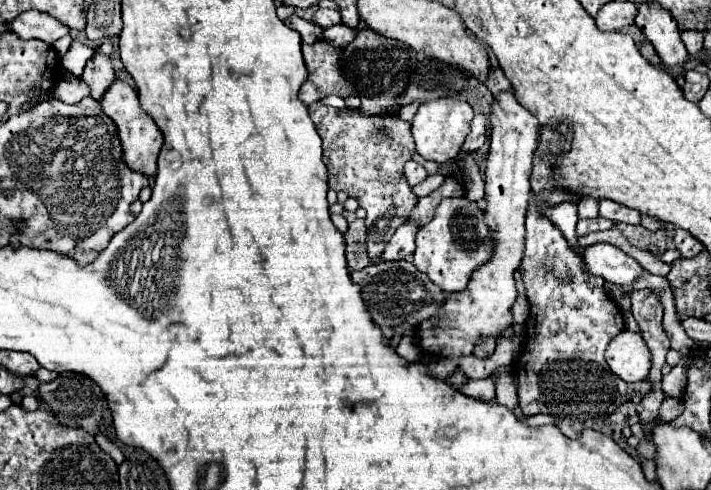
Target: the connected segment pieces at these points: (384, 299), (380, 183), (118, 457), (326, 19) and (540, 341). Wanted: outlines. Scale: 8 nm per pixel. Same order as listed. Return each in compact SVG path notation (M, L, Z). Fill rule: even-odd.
M379 261L367 265L361 271L351 273L351 281L361 287L361 297L371 313L371 319L379 327L393 327L399 323L417 325L423 319L437 313L437 305L443 303L445 291L431 283L425 273L419 273L411 261Z
M313 103L309 115L323 139L329 187L345 191L367 211L367 253L375 259L383 251L383 243L393 237L395 229L407 221L407 215L417 205L417 195L403 175L403 165L413 159L415 153L411 123L399 115L365 115L361 109L335 109L321 103Z
M101 433L95 435L95 441L97 441L97 445L99 445L99 447L101 447L101 449L103 449L103 451L105 451L105 453L107 453L107 455L117 463L117 465L123 463L125 460L124 454L121 453L121 451L119 451L119 449L117 449L117 447L115 447L115 445L105 437L105 435L101 435Z
M319 9L313 17L313 23L317 23L319 27L331 27L331 25L339 25L341 23L341 13L335 9Z
M531 203L527 211L527 241L523 251L523 261L519 267L523 275L523 283L527 289L529 301L529 317L527 317L527 341L523 349L523 359L515 363L515 379L519 393L519 407L523 395L523 415L547 413L555 419L555 425L567 437L579 437L579 433L587 427L597 427L601 417L611 415L621 403L631 401L633 397L643 397L649 393L653 383L649 379L639 383L625 383L619 379L603 359L607 345L613 341L619 331L625 329L621 309L607 297L603 289L603 279L593 277L585 271L583 259L577 251L573 251L559 229L551 225L551 221L543 219L537 213L537 207Z

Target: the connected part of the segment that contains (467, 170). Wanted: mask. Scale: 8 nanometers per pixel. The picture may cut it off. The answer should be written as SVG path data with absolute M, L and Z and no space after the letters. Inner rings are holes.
M459 151L459 155L453 161L449 161L449 165L451 165L451 171L447 175L453 177L455 181L459 181L459 185L463 185L465 197L469 201L483 199L485 181L483 181L483 175L481 175L479 161L475 161L475 153Z

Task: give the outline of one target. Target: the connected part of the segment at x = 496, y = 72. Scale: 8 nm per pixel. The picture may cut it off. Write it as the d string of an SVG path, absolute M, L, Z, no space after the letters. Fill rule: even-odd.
M491 69L491 75L489 75L489 79L485 81L485 87L487 87L491 93L511 91L511 83L509 83L509 79L505 77L505 73L503 73L501 69Z

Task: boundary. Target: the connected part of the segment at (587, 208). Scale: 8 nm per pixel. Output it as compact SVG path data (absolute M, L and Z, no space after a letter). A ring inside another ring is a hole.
M587 197L579 201L579 219L591 219L591 217L598 216L598 202L599 199Z

